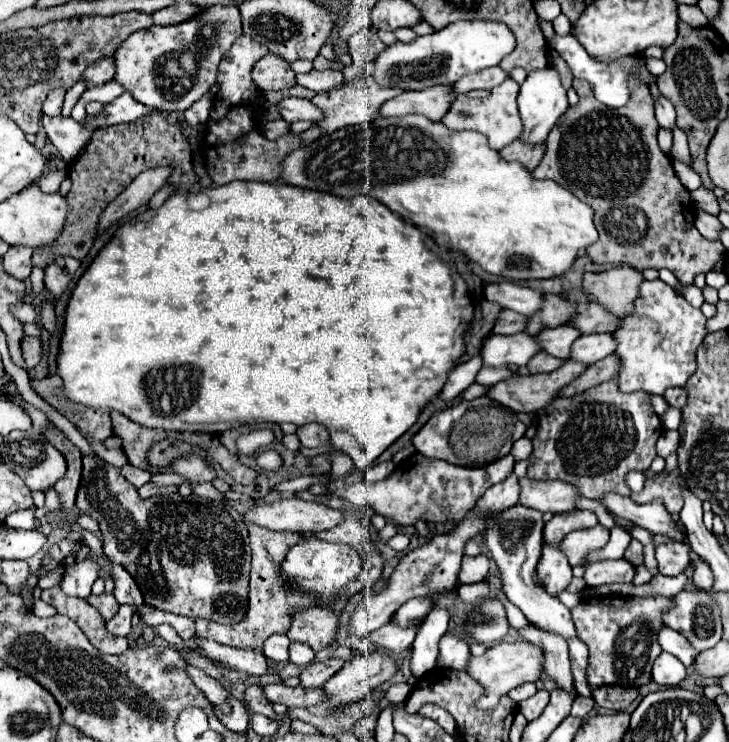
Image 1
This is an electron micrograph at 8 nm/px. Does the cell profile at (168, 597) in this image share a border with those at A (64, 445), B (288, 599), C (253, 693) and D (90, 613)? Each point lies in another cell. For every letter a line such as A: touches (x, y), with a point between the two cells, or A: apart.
A: touches (80, 481)
B: touches (248, 588)
C: apart
D: apart

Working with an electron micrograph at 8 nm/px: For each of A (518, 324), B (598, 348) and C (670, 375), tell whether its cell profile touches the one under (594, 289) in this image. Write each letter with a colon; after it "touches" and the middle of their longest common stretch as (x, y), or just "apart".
A: apart
B: apart
C: touches (633, 301)

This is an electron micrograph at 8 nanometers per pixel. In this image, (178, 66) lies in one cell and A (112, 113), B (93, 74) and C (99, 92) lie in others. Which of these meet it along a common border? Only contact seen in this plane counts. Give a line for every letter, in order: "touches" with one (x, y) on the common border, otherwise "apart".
A: touches (140, 101)
B: touches (115, 66)
C: touches (119, 83)

